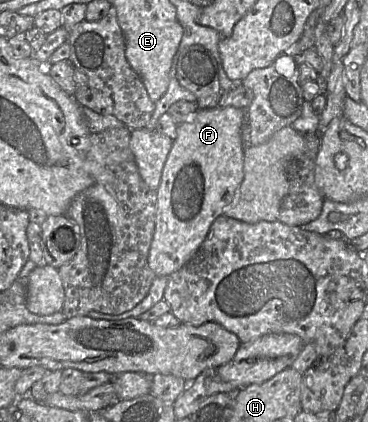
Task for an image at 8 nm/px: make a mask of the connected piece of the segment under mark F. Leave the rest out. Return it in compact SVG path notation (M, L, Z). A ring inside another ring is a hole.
M235 107L198 109L188 120L177 126L177 137L165 162L157 189L155 231L148 254L148 266L156 277L169 277L196 254L212 223L236 200L244 179L244 145L241 131L246 122L246 110Z

